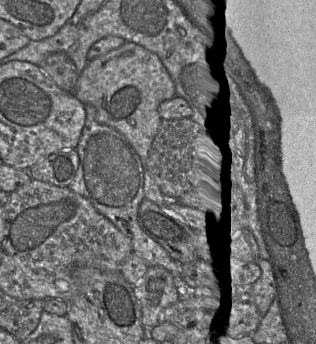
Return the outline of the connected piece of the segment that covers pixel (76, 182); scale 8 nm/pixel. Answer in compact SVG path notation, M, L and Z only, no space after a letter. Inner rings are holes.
M85 105L86 120L80 140L75 150L79 155L79 166L73 181L68 186L88 199L94 208L131 242L132 252L136 253L148 267L161 266L174 277L176 287L187 286L180 276L180 266L138 224L138 209L144 195L144 170L141 159L126 138L114 128L96 120L96 109Z

